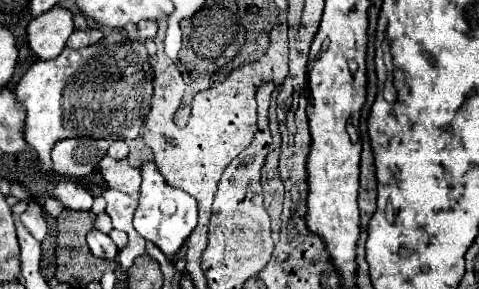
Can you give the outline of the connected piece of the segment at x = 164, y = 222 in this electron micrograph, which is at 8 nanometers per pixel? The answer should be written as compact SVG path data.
M144 163L142 165L142 189L140 189L140 199L138 207L134 213L134 227L140 237L152 241L168 259L168 263L176 263L176 253L184 245L184 241L190 237L190 233L198 225L198 203L192 195L188 195L182 189L168 187L164 177L156 171L154 163Z

